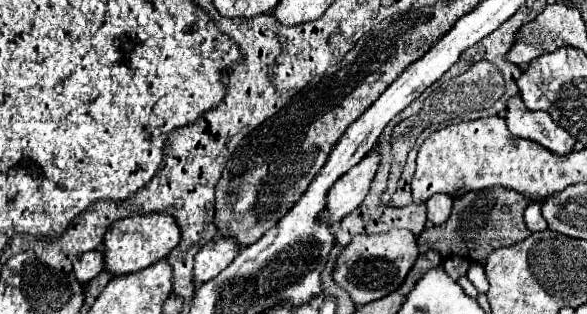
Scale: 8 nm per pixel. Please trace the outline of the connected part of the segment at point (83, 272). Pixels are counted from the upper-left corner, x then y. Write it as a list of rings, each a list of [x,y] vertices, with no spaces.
[[[88,251],[74,259],[74,273],[80,283],[92,281],[104,269],[104,253],[102,251]]]

